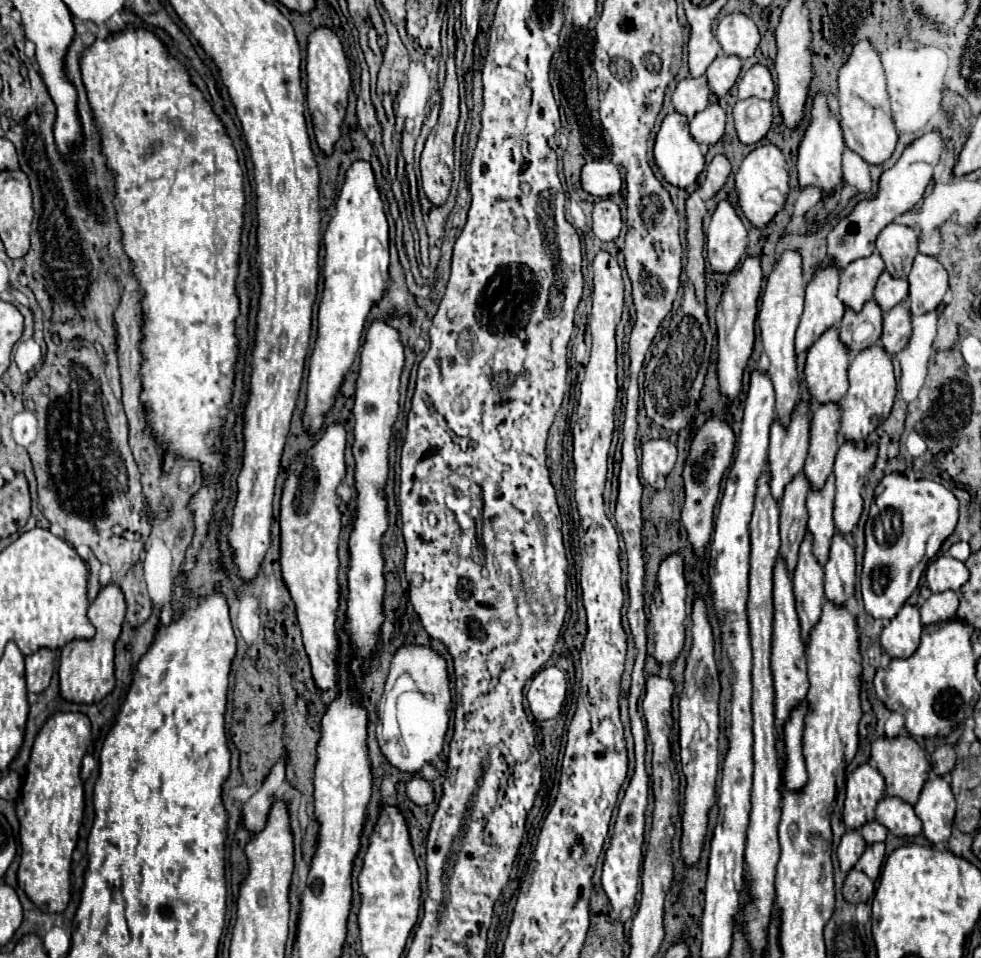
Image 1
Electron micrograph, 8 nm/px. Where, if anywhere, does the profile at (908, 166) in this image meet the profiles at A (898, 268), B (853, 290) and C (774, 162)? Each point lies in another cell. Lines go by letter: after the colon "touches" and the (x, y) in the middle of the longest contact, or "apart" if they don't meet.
A: touches (879, 234)
B: touches (856, 259)
C: apart

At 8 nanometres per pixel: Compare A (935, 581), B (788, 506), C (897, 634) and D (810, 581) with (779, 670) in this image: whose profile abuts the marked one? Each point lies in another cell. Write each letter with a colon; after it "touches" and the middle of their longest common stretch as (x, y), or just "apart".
A: apart
B: touches (785, 564)
C: apart
D: touches (795, 607)

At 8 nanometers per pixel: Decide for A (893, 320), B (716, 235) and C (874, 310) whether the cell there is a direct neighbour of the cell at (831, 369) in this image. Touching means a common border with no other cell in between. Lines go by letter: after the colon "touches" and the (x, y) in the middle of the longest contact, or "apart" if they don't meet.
A: apart
B: apart
C: touches (844, 341)

